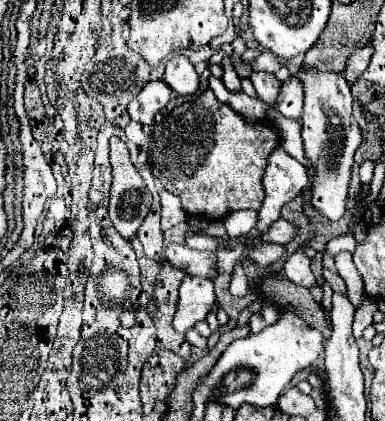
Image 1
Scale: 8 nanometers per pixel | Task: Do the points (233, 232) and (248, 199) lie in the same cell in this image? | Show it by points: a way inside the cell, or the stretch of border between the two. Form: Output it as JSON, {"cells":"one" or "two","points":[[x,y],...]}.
{"cells":"two","points":[[223,222],[223,220],[234,211],[254,210],[257,212]]}

